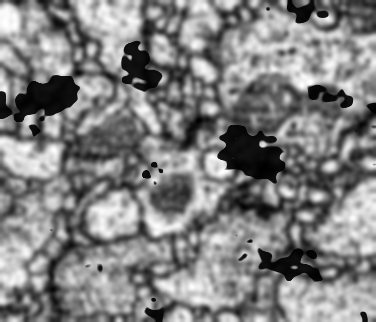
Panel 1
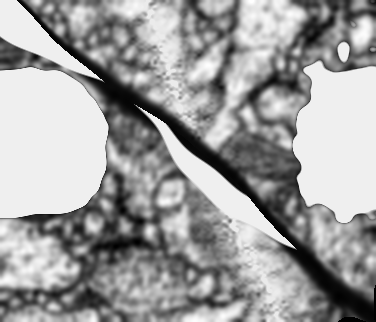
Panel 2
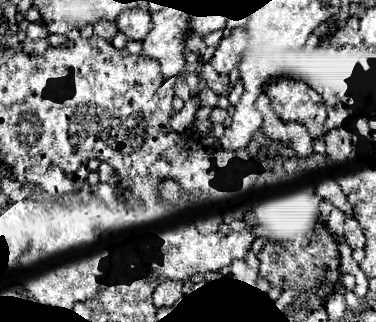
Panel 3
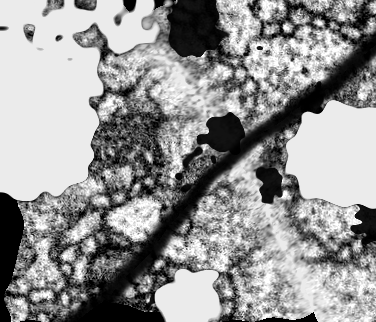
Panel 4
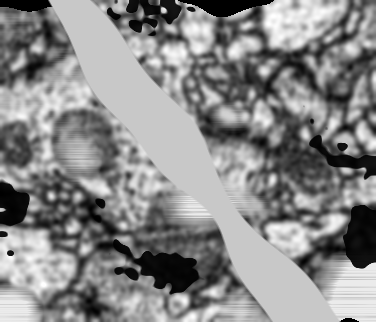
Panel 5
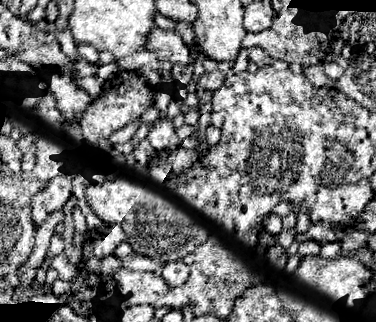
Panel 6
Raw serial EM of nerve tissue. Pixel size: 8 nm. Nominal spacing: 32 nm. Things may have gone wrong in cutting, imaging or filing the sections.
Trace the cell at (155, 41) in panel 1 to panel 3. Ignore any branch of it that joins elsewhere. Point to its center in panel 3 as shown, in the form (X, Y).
(231, 49)

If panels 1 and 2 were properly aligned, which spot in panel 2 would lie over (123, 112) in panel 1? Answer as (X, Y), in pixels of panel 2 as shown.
(243, 132)

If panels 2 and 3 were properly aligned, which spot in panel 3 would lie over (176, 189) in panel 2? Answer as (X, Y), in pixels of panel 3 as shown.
(172, 186)

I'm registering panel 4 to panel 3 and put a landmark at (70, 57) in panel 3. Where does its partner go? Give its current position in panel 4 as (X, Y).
(337, 46)

